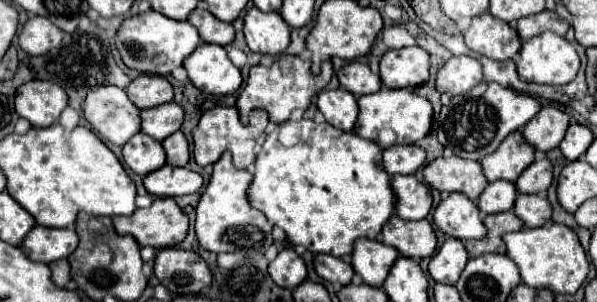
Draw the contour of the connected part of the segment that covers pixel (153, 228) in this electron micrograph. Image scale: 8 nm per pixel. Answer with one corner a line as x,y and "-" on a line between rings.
154,199
150,207
146,209
136,209
130,217
112,217
114,229
122,235
132,235
142,247
150,245
156,249
164,247
174,247
184,241
186,231
188,231
188,217
182,213
182,209
176,205
174,199

